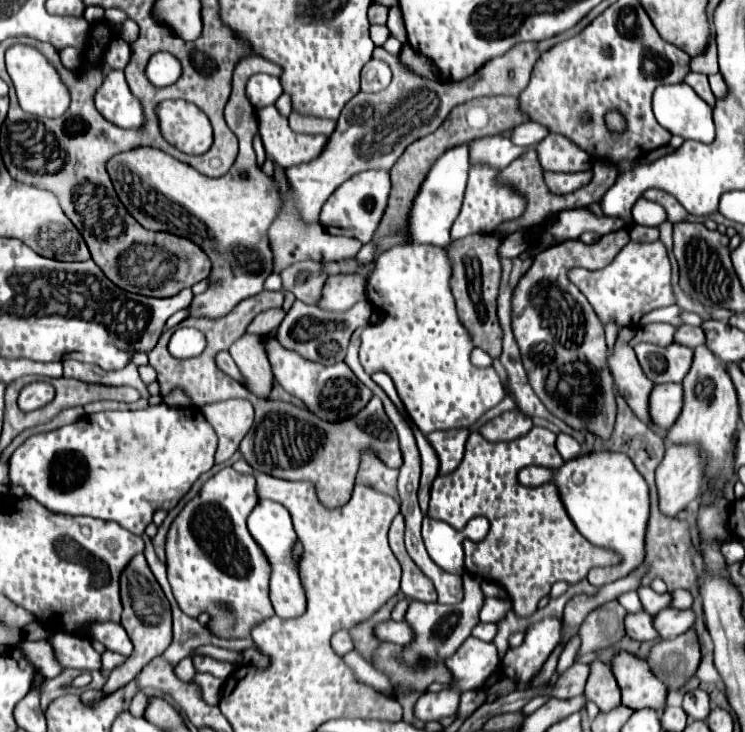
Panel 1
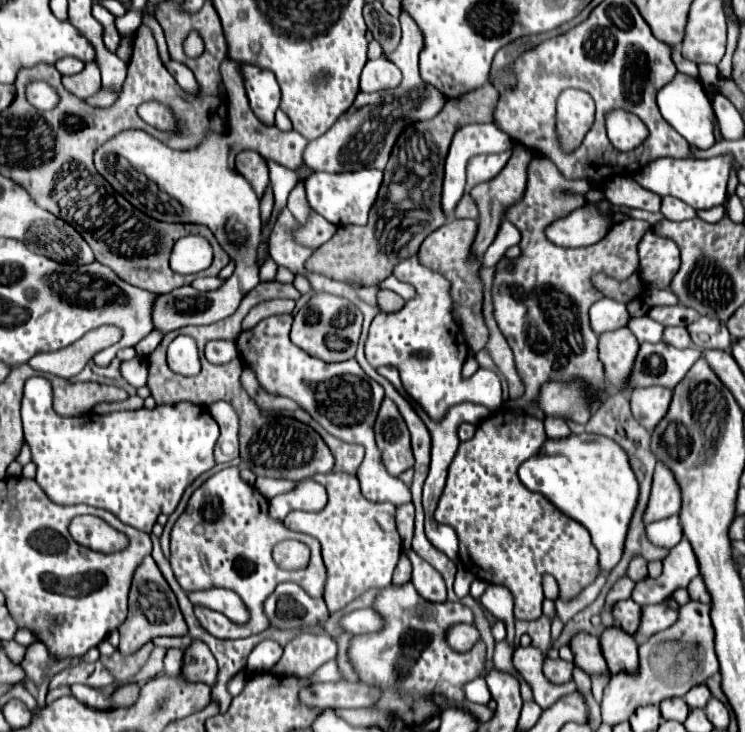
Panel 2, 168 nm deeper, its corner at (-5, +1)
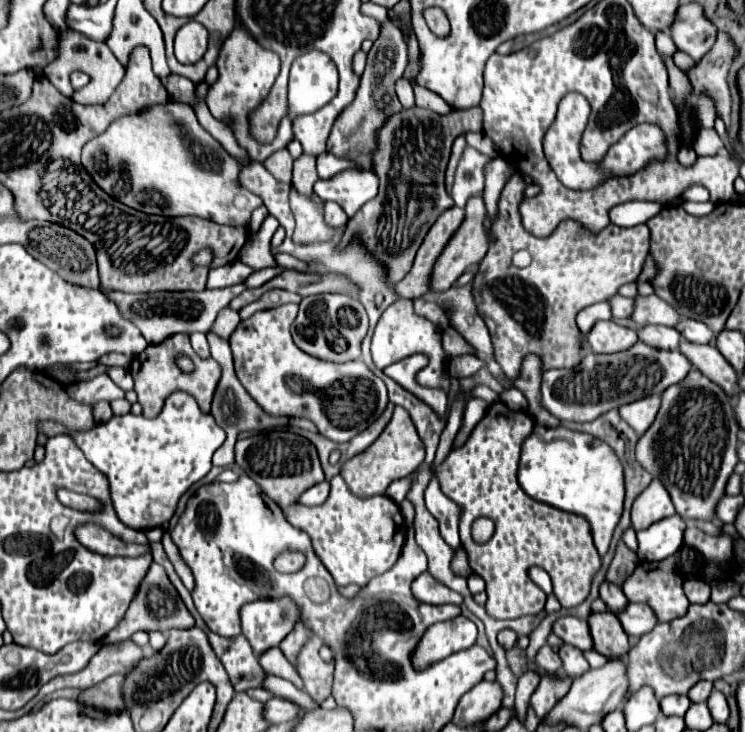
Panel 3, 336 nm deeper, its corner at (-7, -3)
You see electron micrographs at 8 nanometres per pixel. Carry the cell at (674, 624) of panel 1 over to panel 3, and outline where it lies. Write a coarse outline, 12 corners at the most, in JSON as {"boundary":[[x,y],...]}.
{"boundary":[[632,604],[618,618],[626,634],[652,632],[658,618],[648,604]]}

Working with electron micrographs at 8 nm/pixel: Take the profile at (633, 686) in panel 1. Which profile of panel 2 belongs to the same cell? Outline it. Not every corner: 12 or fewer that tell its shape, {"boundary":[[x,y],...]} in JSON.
{"boundary":[[604,628],[600,646],[612,674],[638,668],[638,644]]}

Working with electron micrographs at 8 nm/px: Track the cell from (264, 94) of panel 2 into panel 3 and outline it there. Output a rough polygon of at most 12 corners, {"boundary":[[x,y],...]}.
{"boundary":[[240,28],[220,48],[206,104],[250,158],[278,150],[250,134],[280,60]]}

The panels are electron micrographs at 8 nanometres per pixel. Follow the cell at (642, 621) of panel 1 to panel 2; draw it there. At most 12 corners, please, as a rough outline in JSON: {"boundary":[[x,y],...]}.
{"boundary":[[630,598],[612,608],[612,616],[628,634],[640,624],[640,606]]}

